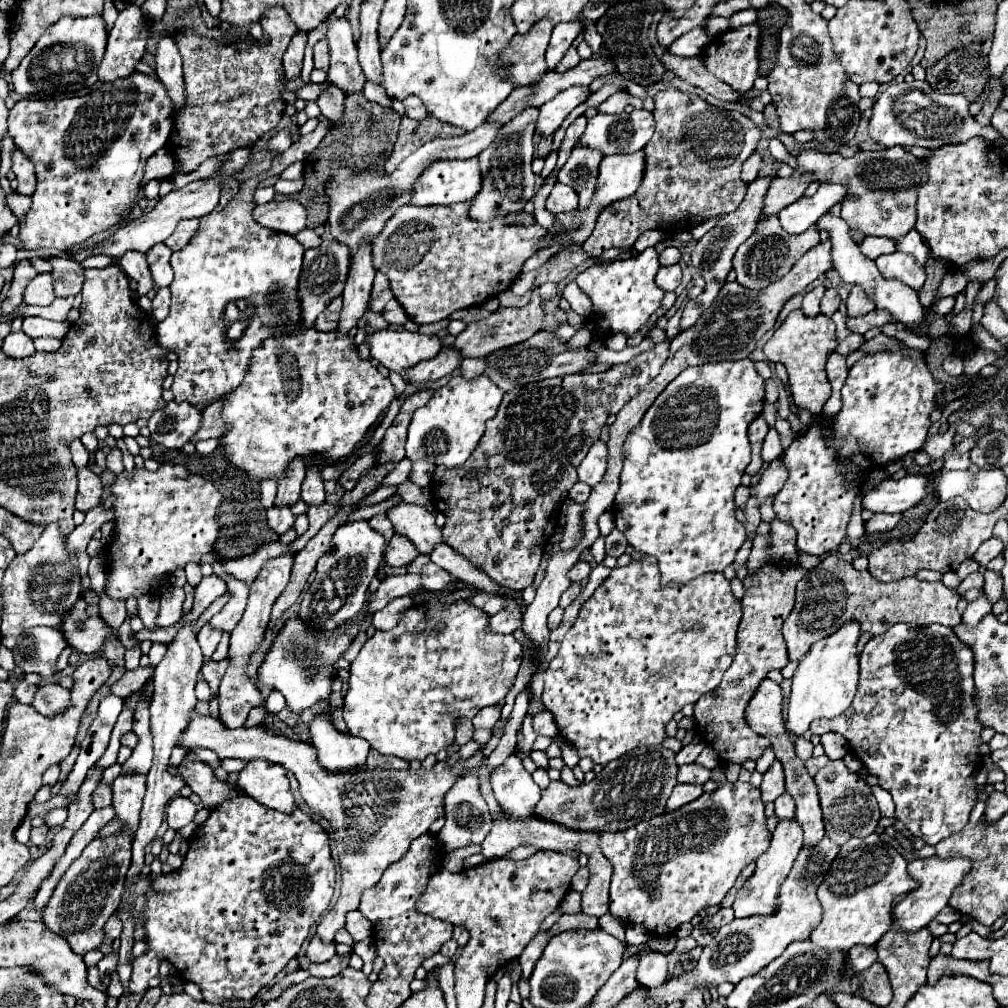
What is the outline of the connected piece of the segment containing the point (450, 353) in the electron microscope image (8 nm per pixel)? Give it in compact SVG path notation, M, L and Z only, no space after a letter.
M444 346L438 356L430 358L430 360L424 360L418 366L408 368L404 372L406 384L408 384L410 390L428 388L432 382L438 382L444 376L452 374L460 366L460 362L462 362L462 356L458 354L458 350L454 350L450 346Z

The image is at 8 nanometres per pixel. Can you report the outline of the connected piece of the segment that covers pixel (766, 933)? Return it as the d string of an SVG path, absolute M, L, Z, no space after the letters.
M826 836L816 846L802 848L790 874L786 876L786 880L780 886L778 906L776 906L774 914L740 918L740 920L732 920L730 924L722 926L720 932L712 938L712 942L704 948L696 968L686 972L680 978L672 978L662 986L652 988L650 996L648 996L650 1002L670 1004L674 1000L686 998L692 990L706 992L714 986L720 986L722 982L738 984L742 978L756 974L766 964L776 960L776 956L782 954L788 948L788 944L792 944L794 940L806 940L822 916L822 908L816 898L816 888L822 882L822 876L828 872L838 850L840 850L840 846L834 844Z

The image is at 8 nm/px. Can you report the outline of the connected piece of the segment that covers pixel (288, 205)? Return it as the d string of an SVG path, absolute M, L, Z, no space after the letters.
M272 200L268 204L258 204L252 210L252 218L264 228L286 234L298 234L302 228L306 228L306 210L296 200Z

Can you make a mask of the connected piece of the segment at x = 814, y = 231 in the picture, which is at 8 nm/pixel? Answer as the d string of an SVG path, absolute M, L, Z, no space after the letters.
M764 216L758 220L754 234L740 244L738 252L734 254L734 270L738 274L738 282L746 288L754 288L754 290L762 290L766 288L770 282L780 280L784 274L790 272L790 268L794 266L794 262L798 258L802 258L810 248L814 248L820 242L818 238L818 228L808 228L802 234L788 234L776 216Z

